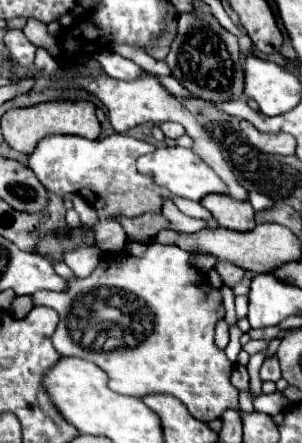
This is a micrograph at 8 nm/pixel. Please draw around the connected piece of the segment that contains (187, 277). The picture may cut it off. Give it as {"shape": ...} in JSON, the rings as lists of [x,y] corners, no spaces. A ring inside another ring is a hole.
{"shape":[[[151,243],[147,245],[147,251],[139,257],[131,255],[131,253],[103,253],[99,265],[95,267],[95,273],[91,273],[87,279],[69,279],[67,281],[67,289],[61,291],[61,293],[55,293],[55,291],[37,291],[33,293],[33,305],[39,307],[39,305],[45,305],[45,307],[51,307],[59,313],[59,325],[57,325],[57,331],[53,333],[53,347],[57,349],[59,355],[75,355],[75,357],[81,357],[81,359],[87,359],[87,361],[93,361],[95,365],[99,365],[107,377],[109,377],[109,389],[121,393],[121,395],[133,395],[133,397],[143,397],[147,393],[167,393],[167,395],[173,395],[177,397],[187,409],[189,413],[203,421],[203,423],[209,423],[213,419],[219,419],[221,413],[225,409],[237,409],[239,407],[239,391],[231,385],[229,381],[229,375],[231,375],[231,361],[225,357],[225,353],[221,349],[217,349],[215,341],[213,341],[213,335],[215,335],[215,325],[221,317],[225,317],[225,307],[223,307],[223,295],[221,295],[221,289],[215,287],[207,273],[195,269],[191,263],[191,253],[177,247],[177,245],[161,245],[161,243]],[[105,293],[113,293],[107,301],[105,301]]]}

